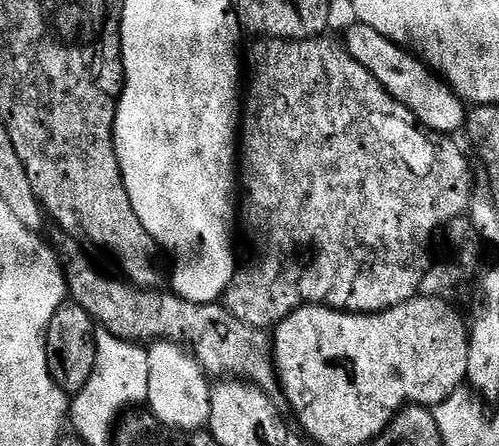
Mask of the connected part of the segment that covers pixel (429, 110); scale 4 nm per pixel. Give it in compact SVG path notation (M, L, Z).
M357 22L349 31L344 32L343 45L367 69L378 81L385 86L387 93L395 97L415 117L419 120L422 127L442 133L457 133L466 126L467 107L466 104L454 93L453 88L441 78L440 75L429 70L412 51L406 51L404 47L393 43L383 33L371 29L371 25Z

